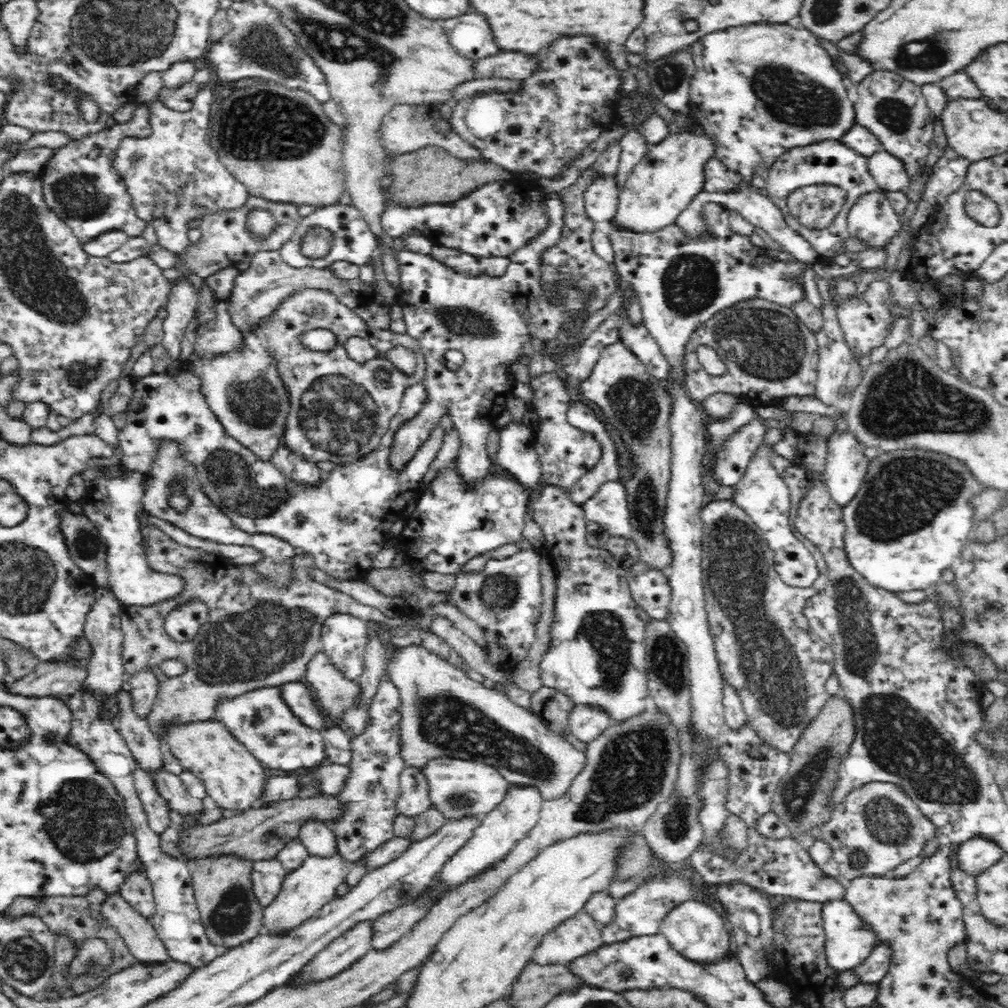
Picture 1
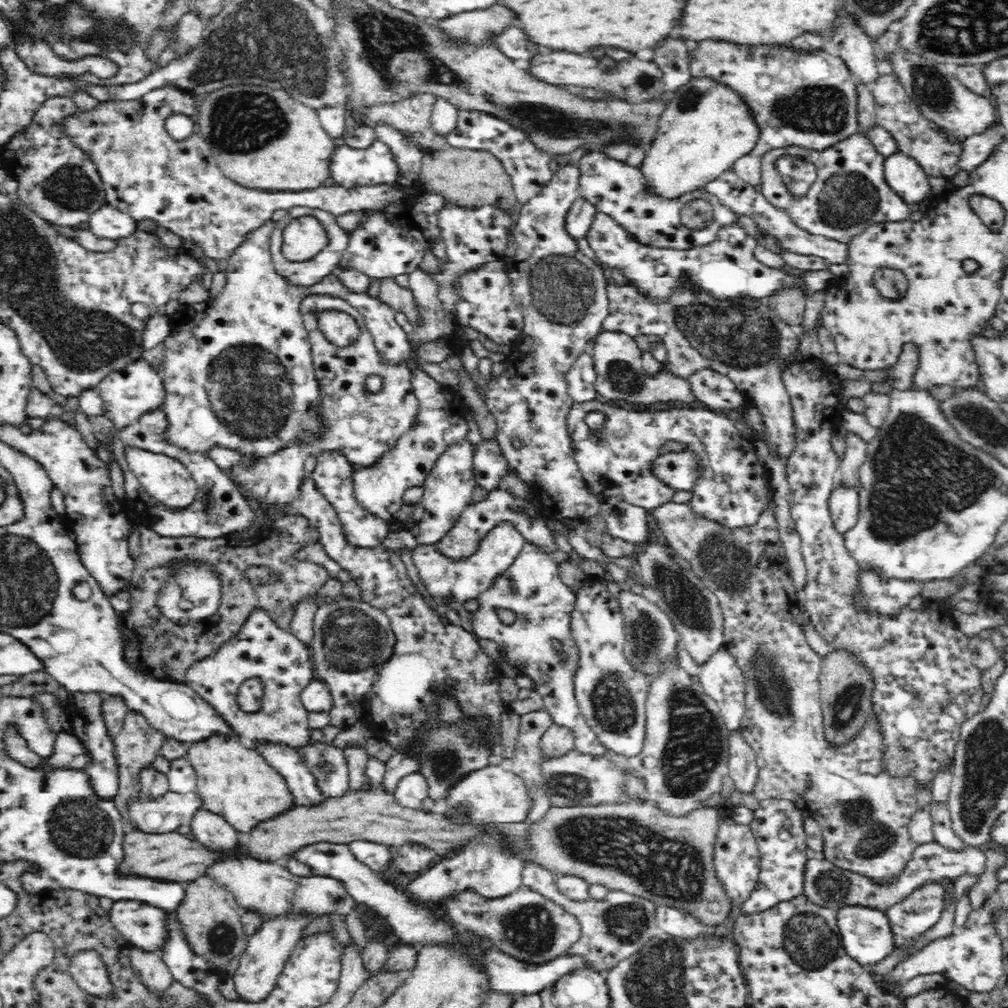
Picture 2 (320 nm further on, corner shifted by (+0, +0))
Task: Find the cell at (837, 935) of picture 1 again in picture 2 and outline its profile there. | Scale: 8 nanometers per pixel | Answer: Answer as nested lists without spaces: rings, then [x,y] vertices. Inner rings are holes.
[[[844,905],[835,914],[838,933],[850,959],[864,968],[880,963],[894,951],[892,930],[885,912],[860,905]]]

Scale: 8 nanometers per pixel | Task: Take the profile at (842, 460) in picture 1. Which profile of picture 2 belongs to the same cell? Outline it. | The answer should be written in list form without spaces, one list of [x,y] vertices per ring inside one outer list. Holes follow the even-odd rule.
[[[840,484],[832,490],[829,506],[834,525],[844,534],[850,527],[856,526],[859,514],[859,488]]]

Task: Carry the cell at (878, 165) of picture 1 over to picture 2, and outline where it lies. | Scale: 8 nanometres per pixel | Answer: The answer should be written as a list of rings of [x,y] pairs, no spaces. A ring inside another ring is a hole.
[[[898,152],[885,157],[883,173],[890,188],[908,204],[930,197],[929,176],[907,154]]]

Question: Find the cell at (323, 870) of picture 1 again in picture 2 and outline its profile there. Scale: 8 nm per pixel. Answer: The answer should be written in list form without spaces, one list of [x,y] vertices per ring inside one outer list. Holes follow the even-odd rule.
[[[290,911],[280,913],[275,917],[266,919],[258,931],[249,936],[246,951],[240,956],[240,966],[233,977],[236,992],[244,1001],[264,1001],[276,991],[278,976],[282,974],[290,956],[301,942],[307,928],[311,926],[316,915],[306,911]]]

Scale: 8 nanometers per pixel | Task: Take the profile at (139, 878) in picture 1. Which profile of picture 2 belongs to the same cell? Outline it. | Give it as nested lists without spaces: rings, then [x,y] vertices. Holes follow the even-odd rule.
[[[114,901],[109,919],[130,945],[149,952],[164,948],[167,938],[164,909],[142,901]]]

